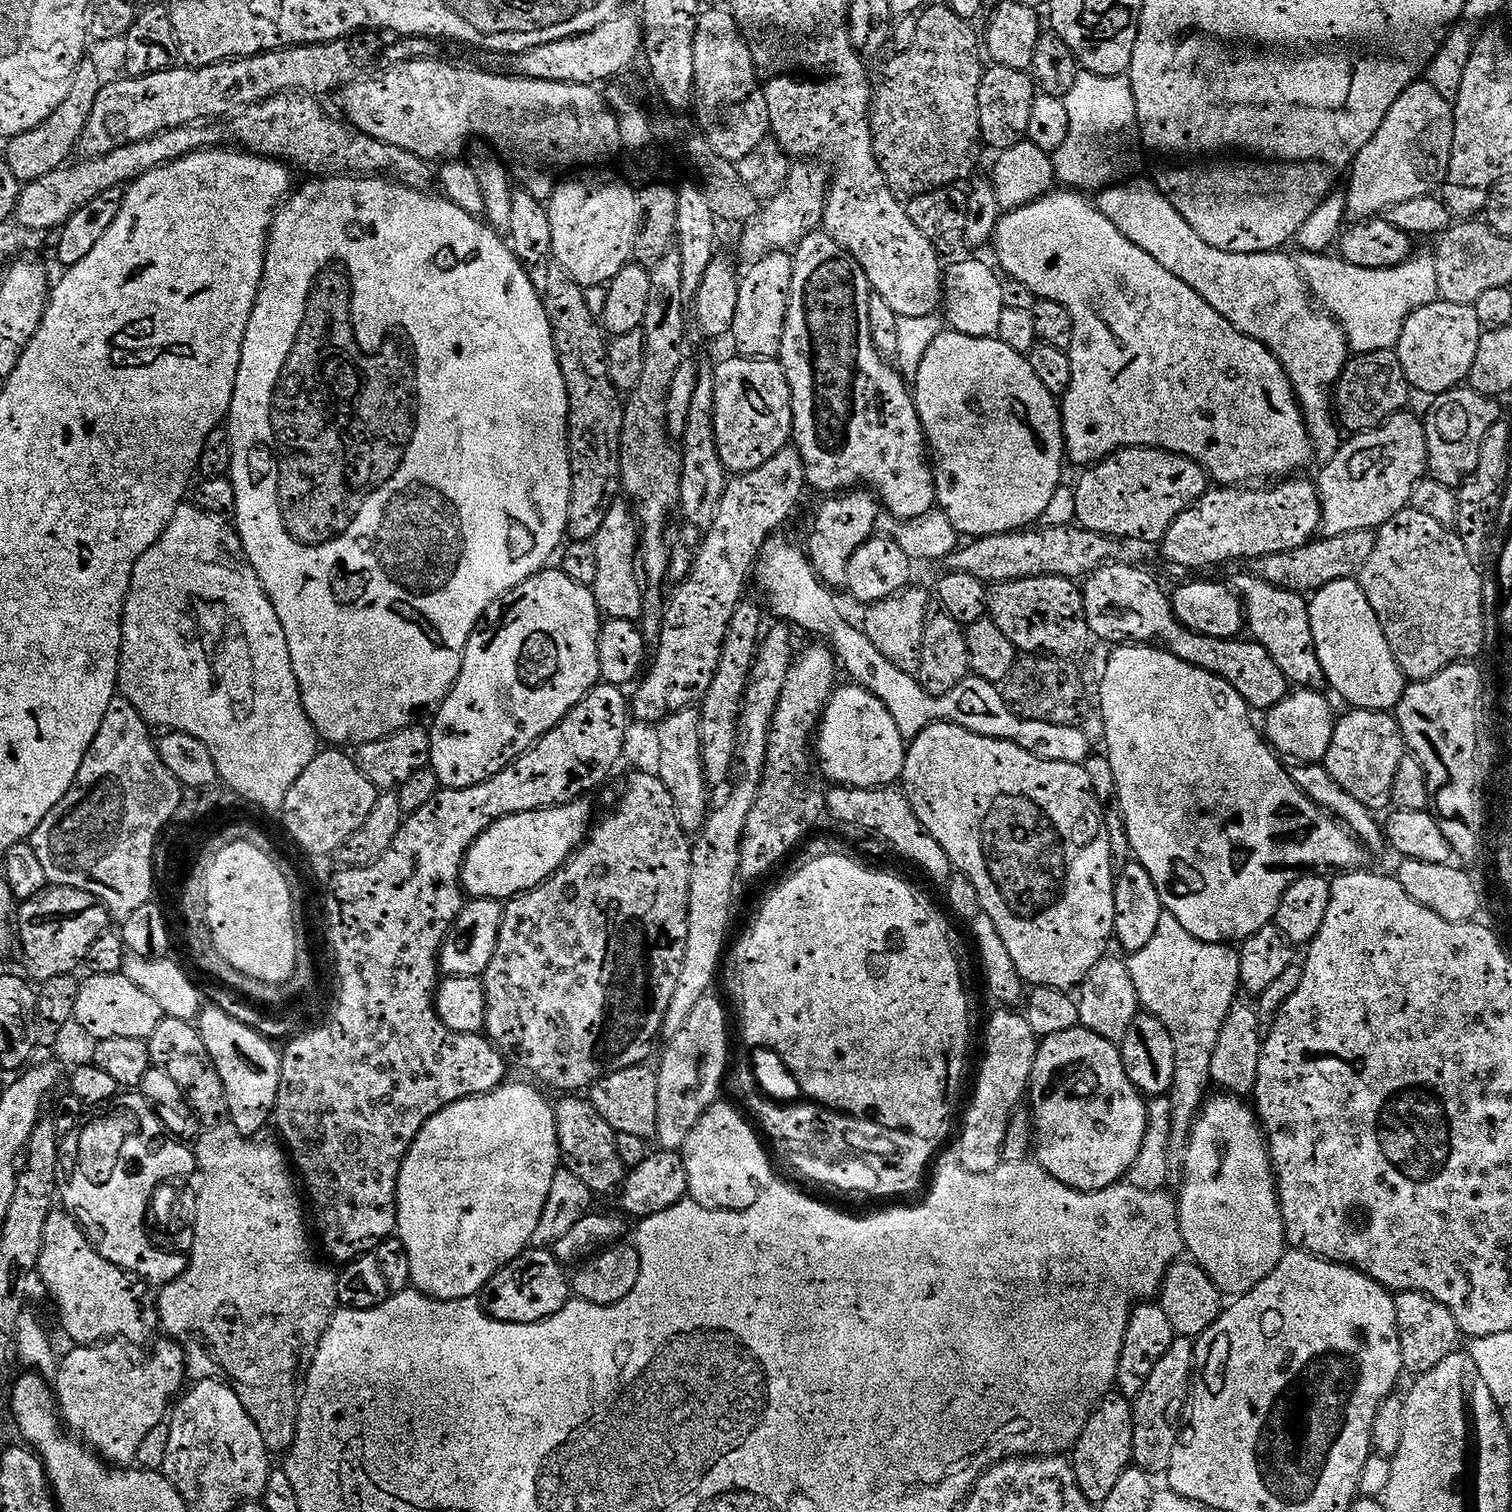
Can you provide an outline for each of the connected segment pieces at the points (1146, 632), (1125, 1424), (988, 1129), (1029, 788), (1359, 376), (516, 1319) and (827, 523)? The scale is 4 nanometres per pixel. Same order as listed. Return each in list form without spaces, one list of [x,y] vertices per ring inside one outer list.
[[[1112,563],[1097,568],[1082,584],[1088,631],[1095,639],[1097,636],[1111,646],[1124,646],[1129,642],[1155,642],[1182,658],[1182,662],[1190,662],[1190,666],[1198,666],[1230,682],[1230,686],[1242,694],[1252,710],[1272,708],[1288,695],[1290,683],[1263,645],[1252,638],[1219,640],[1190,631],[1176,619],[1169,593],[1160,589],[1159,582],[1146,569],[1135,568],[1132,564]]]
[[[1109,1394],[1092,1409],[1092,1416],[1086,1422],[1082,1434],[1070,1452],[1072,1469],[1082,1494],[1093,1506],[1099,1506],[1114,1490],[1118,1478],[1133,1463],[1134,1422],[1133,1401],[1119,1394]]]
[[[996,1011],[1000,1012],[994,1013],[988,1020],[988,1033],[984,1036],[984,1061],[980,1064],[976,1093],[972,1096],[972,1105],[964,1116],[964,1129],[960,1132],[958,1164],[974,1174],[986,1174],[1000,1167],[1008,1123],[1021,1107],[1020,1099],[1023,1096],[1025,1099],[1029,1091],[1038,1047],[1038,1037],[1019,1011]]]
[[[933,722],[907,745],[904,754],[904,774],[902,777],[902,791],[907,796],[910,806],[914,810],[914,814],[918,814],[918,818],[922,822],[922,826],[926,826],[926,830],[930,834],[934,834],[934,838],[938,838],[938,846],[942,846],[942,850],[946,850],[946,854],[952,859],[952,867],[957,873],[964,873],[970,883],[973,884],[974,890],[980,899],[980,910],[983,915],[990,918],[990,922],[994,922],[994,926],[998,926],[998,934],[1002,934],[1002,942],[1006,942],[1006,950],[1010,950],[1010,958],[1014,958],[1014,966],[1018,970],[1018,974],[1024,980],[1025,985],[1035,986],[1038,988],[1062,988],[1065,990],[1075,989],[1077,986],[1083,984],[1088,976],[1088,972],[1094,970],[1094,966],[1100,960],[1105,958],[1106,951],[1104,947],[1107,946],[1108,940],[1113,939],[1114,929],[1116,926],[1116,907],[1114,906],[1114,890],[1116,889],[1116,876],[1114,875],[1114,868],[1112,872],[1112,844],[1108,841],[1108,836],[1104,833],[1104,812],[1100,809],[1100,804],[1096,801],[1096,796],[1091,792],[1092,776],[1087,772],[1087,767],[1084,764],[1071,764],[1070,762],[1050,762],[1038,758],[1034,754],[1030,754],[1026,750],[1022,750],[1017,744],[1012,744],[1009,740],[995,740],[994,738],[986,738],[974,734],[970,730],[958,727],[957,724],[945,722]]]
[[[1392,354],[1387,360],[1352,358],[1344,367],[1344,373],[1334,389],[1334,412],[1338,424],[1345,433],[1359,434],[1380,427],[1408,405],[1410,385],[1400,365],[1400,359]]]
[[[529,1247],[494,1274],[486,1289],[488,1315],[511,1324],[536,1324],[558,1314],[570,1299],[570,1276],[564,1273],[564,1268],[555,1251]]]
[[[849,490],[825,500],[828,501],[821,506],[812,528],[812,537],[806,543],[806,555],[812,568],[824,578],[835,572],[847,573],[852,555],[877,531],[876,508],[878,509],[877,497],[868,490]]]

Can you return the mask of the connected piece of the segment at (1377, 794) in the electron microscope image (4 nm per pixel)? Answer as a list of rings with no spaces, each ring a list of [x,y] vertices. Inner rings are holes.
[[[1357,708],[1349,713],[1349,716],[1341,715],[1337,719],[1330,750],[1322,763],[1330,778],[1334,778],[1346,794],[1358,798],[1373,814],[1380,814],[1384,807],[1392,804],[1394,774],[1398,774],[1398,766],[1406,754],[1404,735],[1392,712]]]

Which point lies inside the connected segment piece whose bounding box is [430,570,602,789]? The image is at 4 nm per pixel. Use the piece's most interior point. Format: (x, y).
(510, 693)

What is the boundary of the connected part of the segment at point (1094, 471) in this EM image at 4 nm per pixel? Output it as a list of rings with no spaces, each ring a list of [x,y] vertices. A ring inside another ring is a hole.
[[[1122,448],[1089,467],[1076,484],[1076,516],[1085,532],[1096,532],[1120,540],[1141,540],[1144,544],[1159,545],[1173,522],[1209,491],[1210,480],[1204,467],[1177,452],[1163,452],[1161,448]]]

